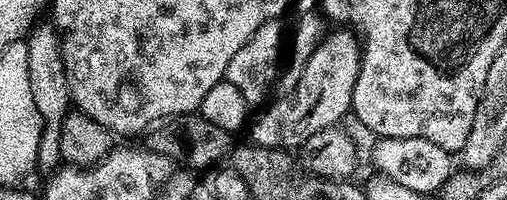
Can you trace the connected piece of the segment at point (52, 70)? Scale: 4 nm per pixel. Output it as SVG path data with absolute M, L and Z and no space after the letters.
M37 24L28 33L26 48L26 64L30 67L30 92L34 96L34 105L38 108L38 116L44 118L42 140L38 144L37 167L44 172L51 172L61 165L60 149L62 148L62 120L73 109L70 96L70 84L66 80L66 64L62 56L60 31L55 25Z

